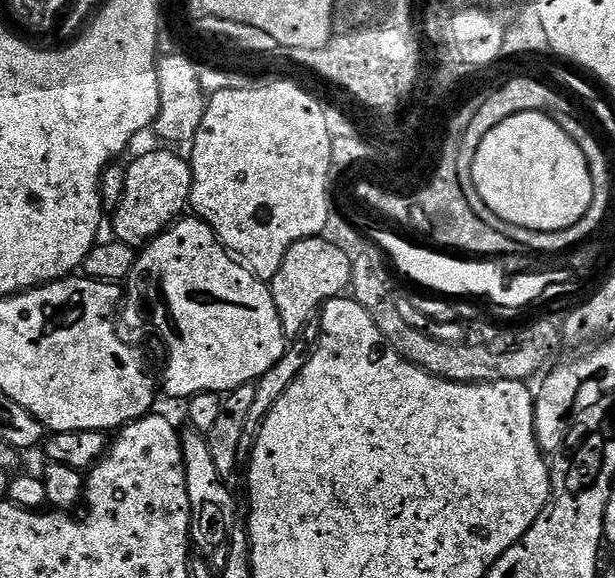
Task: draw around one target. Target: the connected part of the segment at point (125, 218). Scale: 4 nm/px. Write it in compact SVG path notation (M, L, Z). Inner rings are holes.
M176 150L149 151L133 164L125 167L127 185L123 189L121 203L111 213L112 238L134 249L150 243L155 236L172 227L189 207L189 194L193 188L193 169L188 158L180 159Z

